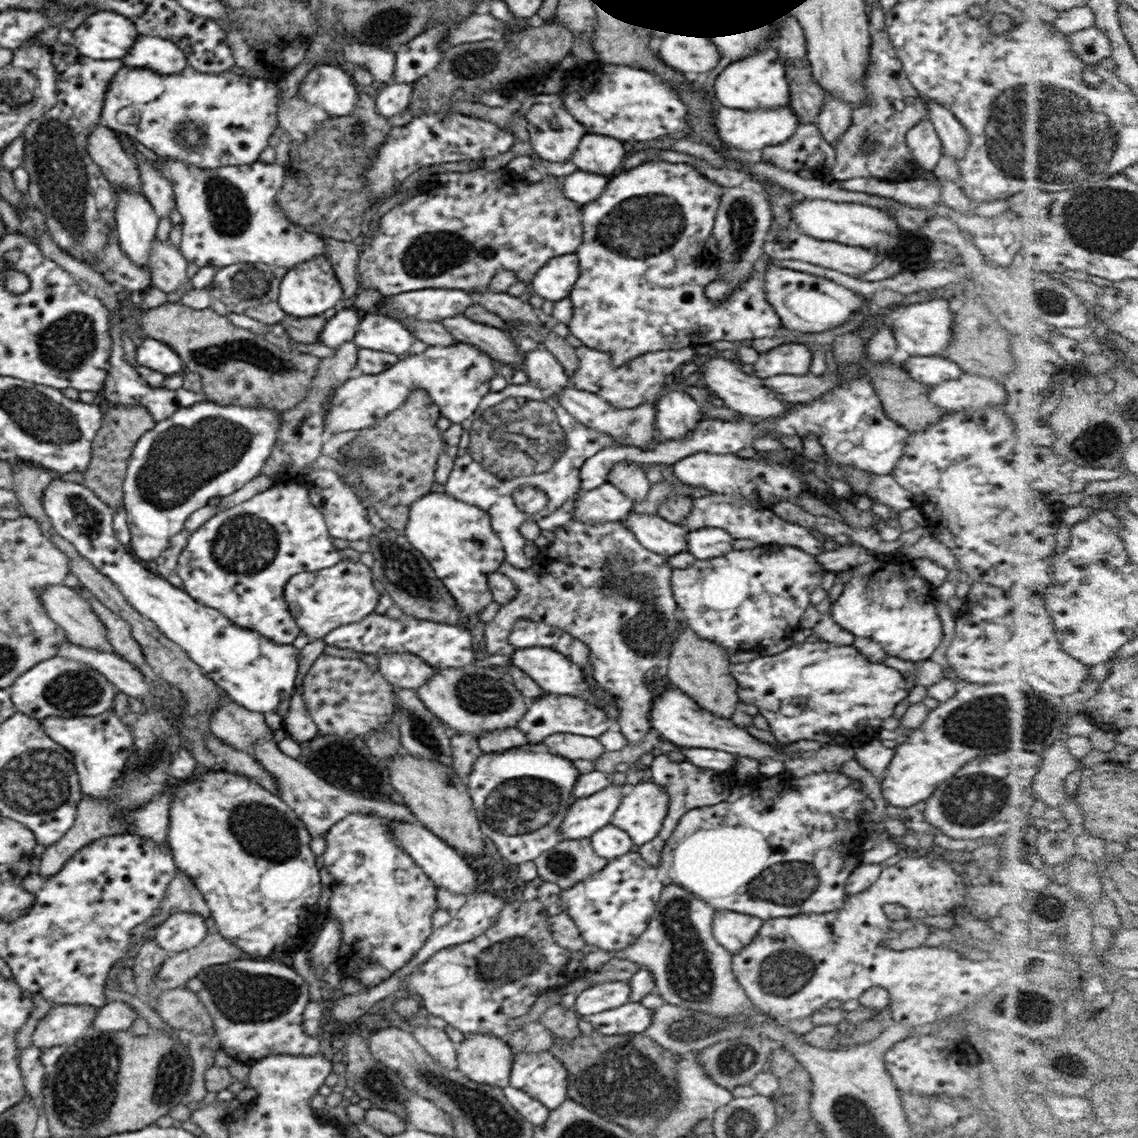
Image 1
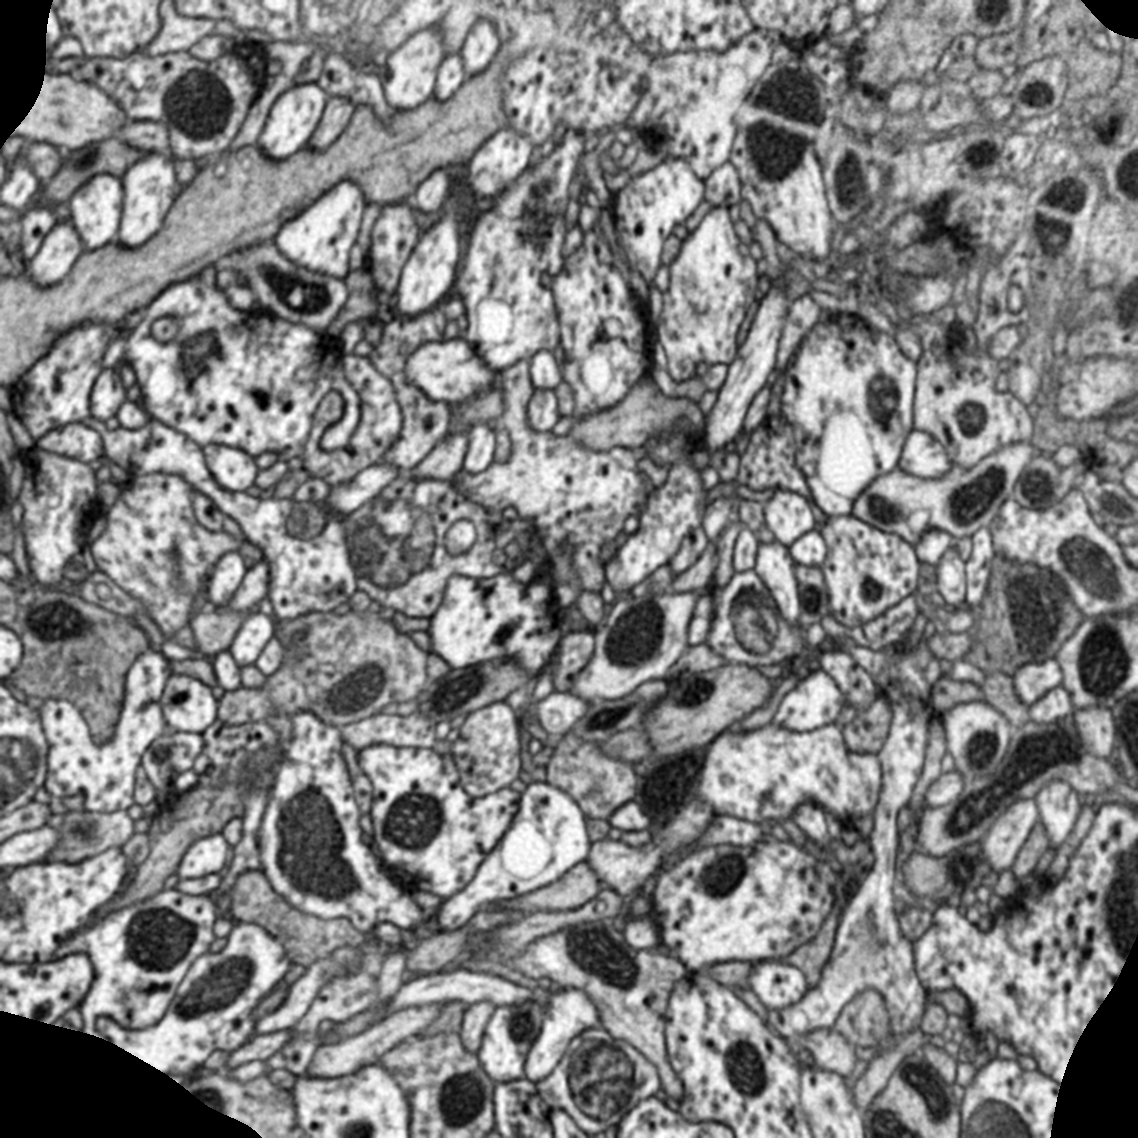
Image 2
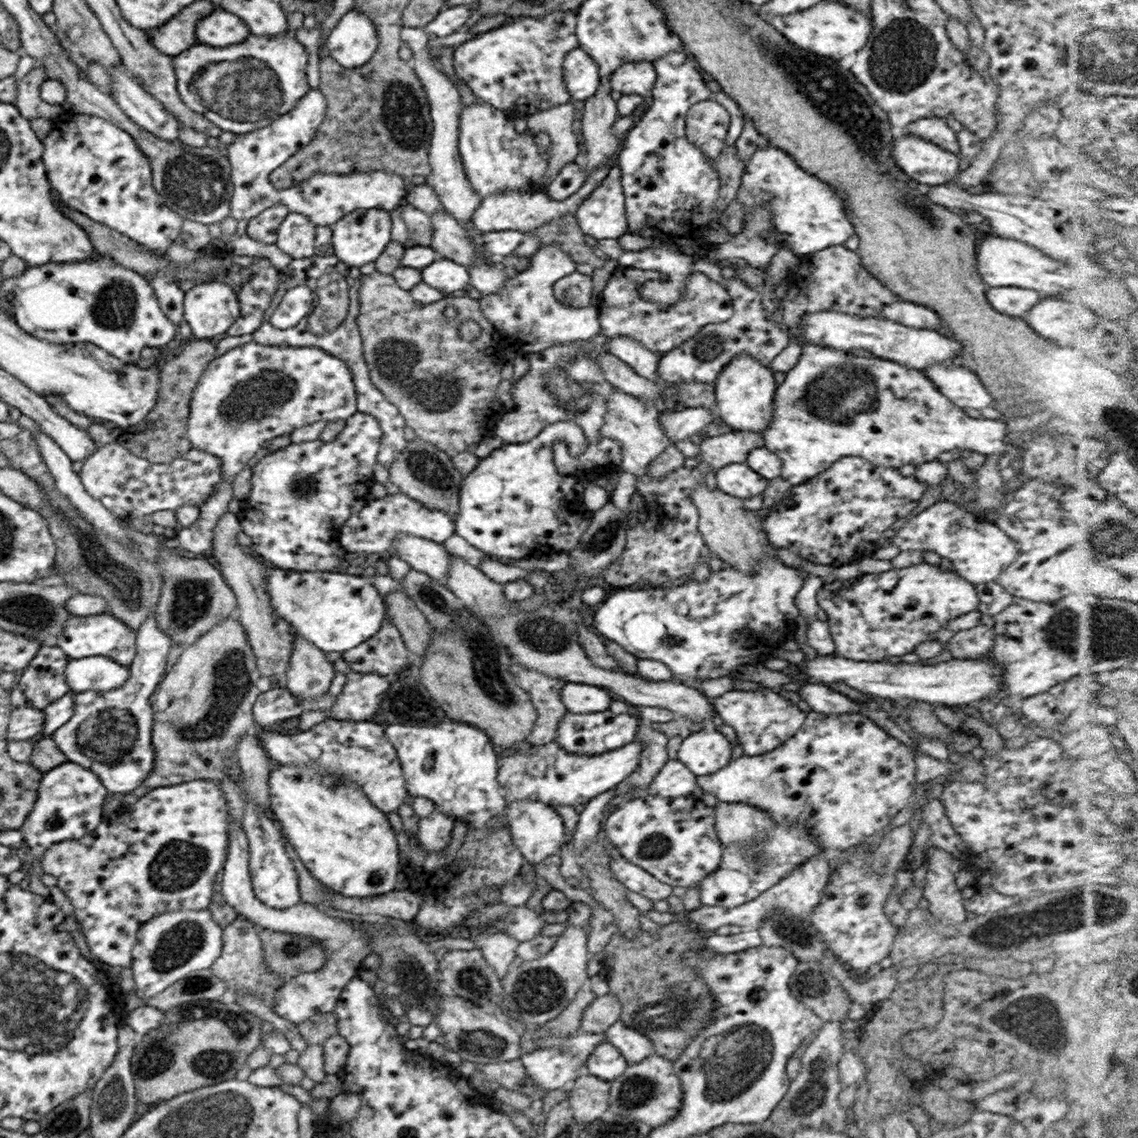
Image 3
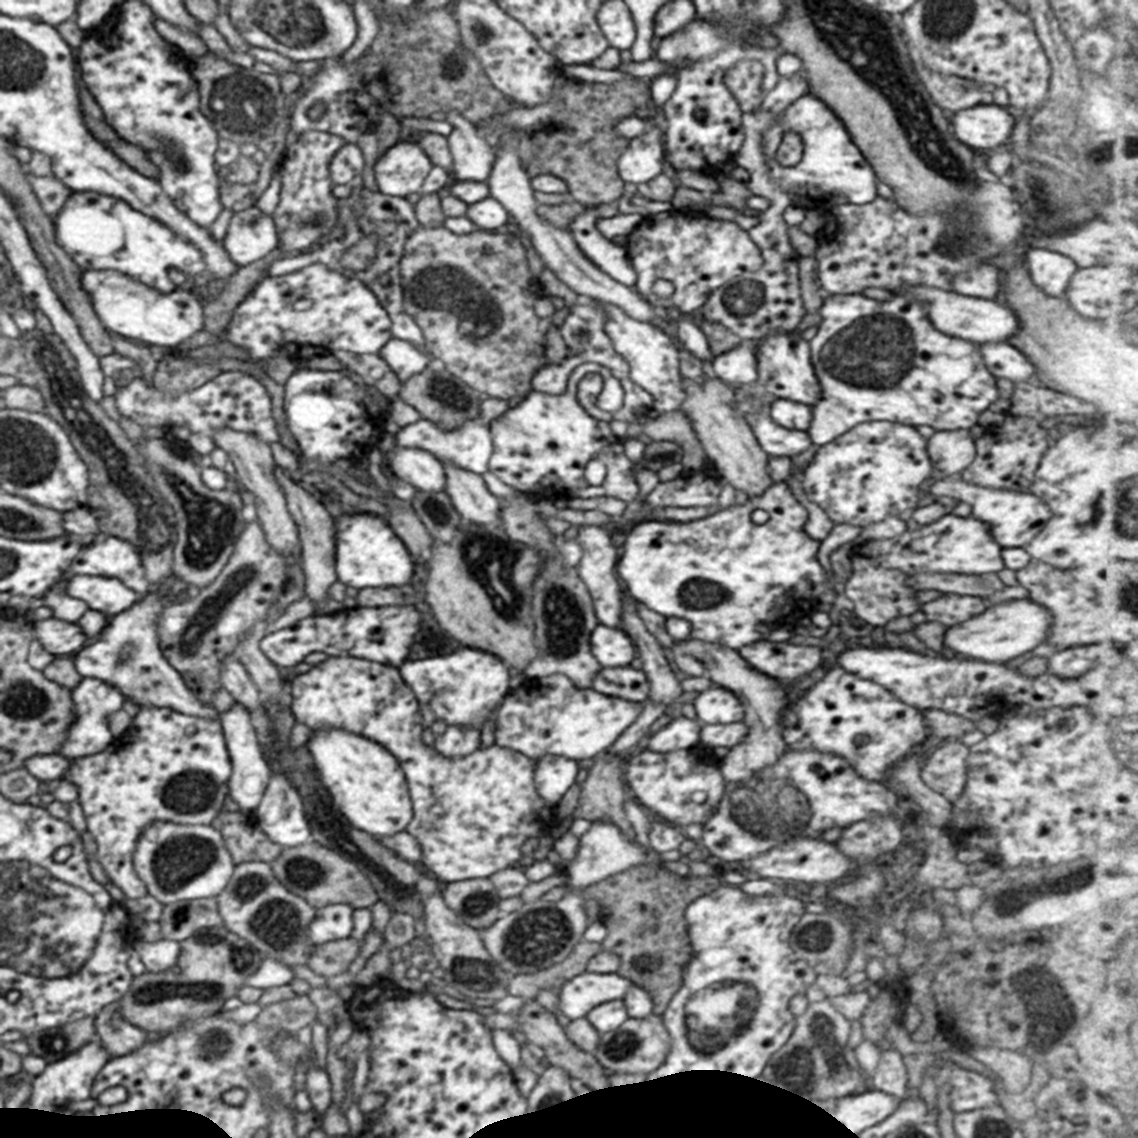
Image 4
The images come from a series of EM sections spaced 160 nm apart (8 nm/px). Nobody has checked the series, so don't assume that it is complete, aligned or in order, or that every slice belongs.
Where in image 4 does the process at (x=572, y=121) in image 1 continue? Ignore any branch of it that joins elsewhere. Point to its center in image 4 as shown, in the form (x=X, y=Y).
(x=615, y=20)

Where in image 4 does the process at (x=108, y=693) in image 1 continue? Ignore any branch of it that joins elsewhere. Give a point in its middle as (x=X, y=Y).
(x=103, y=555)

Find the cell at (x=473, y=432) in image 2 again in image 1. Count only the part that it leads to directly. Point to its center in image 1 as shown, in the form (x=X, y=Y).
(x=606, y=504)

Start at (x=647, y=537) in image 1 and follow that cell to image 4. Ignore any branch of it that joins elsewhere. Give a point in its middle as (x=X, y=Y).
(x=775, y=440)

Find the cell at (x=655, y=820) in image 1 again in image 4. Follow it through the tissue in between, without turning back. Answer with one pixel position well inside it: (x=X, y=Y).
(x=719, y=707)

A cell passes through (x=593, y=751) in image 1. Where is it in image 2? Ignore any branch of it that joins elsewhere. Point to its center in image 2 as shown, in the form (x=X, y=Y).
(x=695, y=577)

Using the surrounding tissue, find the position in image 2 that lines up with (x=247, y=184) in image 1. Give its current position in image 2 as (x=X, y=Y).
(x=67, y=732)

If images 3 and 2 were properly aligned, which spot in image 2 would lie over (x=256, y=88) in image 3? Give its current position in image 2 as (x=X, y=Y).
(x=14, y=752)

